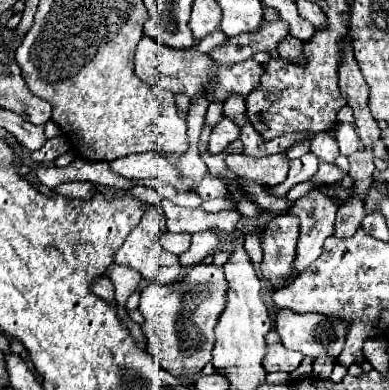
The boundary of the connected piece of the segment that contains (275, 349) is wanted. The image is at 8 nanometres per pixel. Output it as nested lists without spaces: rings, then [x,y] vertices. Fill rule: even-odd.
[[[275,330],[267,332],[265,340],[267,340],[267,356],[263,360],[263,366],[267,372],[293,372],[301,364],[303,354],[287,350],[281,344],[281,338]]]

